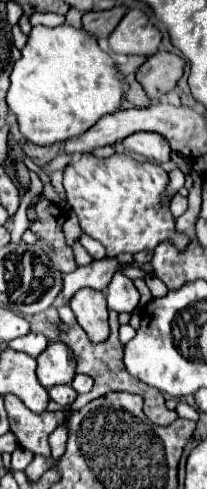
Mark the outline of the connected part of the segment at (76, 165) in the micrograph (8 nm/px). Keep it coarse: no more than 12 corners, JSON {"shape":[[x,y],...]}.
{"shape":[[125,137],[129,155],[75,157],[67,203],[107,257],[185,249],[161,205],[169,143]]}

